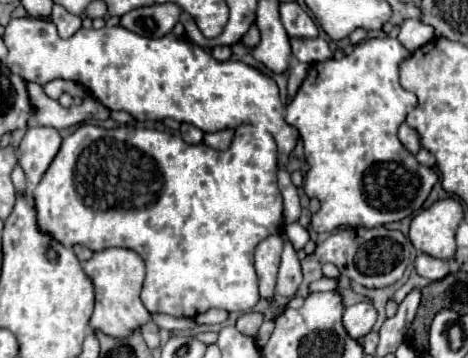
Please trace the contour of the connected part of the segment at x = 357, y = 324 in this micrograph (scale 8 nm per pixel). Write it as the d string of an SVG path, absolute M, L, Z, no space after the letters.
M369 301L347 307L345 315L343 315L345 329L349 331L349 335L353 335L353 339L365 337L373 329L375 321L377 321L377 311L375 311L373 303L369 303Z

